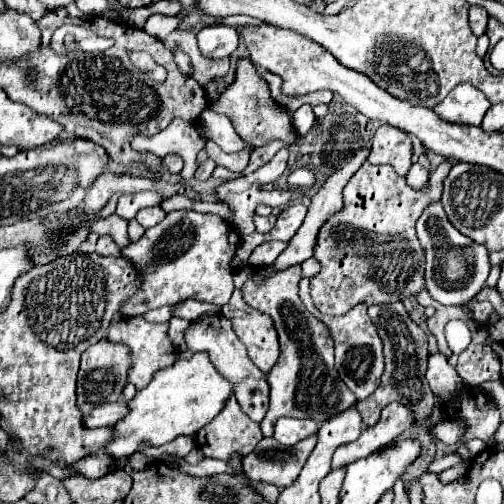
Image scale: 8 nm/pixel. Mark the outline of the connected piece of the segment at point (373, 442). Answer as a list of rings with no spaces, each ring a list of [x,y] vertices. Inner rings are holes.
[[[399,403],[387,405],[383,409],[377,425],[363,429],[363,433],[357,441],[341,445],[335,451],[331,469],[347,467],[349,463],[353,463],[357,459],[363,459],[363,457],[369,457],[371,453],[381,451],[383,447],[391,445],[399,433],[407,431],[413,425],[413,421],[415,421],[415,417],[411,415],[411,411],[405,405],[399,405]]]

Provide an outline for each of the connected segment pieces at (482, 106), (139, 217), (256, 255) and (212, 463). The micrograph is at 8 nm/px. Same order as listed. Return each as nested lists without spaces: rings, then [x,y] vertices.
[[[459,83],[441,103],[433,109],[451,123],[467,123],[467,125],[481,125],[483,115],[491,107],[489,99],[471,83]]]
[[[154,206],[141,209],[137,213],[135,219],[141,223],[143,227],[147,227],[147,229],[149,229],[151,225],[157,225],[165,215],[167,215],[167,213],[165,213],[160,206]]]
[[[281,241],[263,243],[251,253],[249,263],[251,265],[273,265],[273,261],[283,253],[283,249],[287,249],[287,243]]]
[[[205,457],[201,463],[197,463],[197,465],[193,465],[191,467],[192,476],[197,477],[212,477],[213,475],[220,473],[232,474],[236,471],[230,467],[225,461],[211,459]]]

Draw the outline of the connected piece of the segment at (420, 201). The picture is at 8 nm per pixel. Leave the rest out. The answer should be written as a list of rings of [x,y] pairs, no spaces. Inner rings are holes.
[[[443,161],[431,175],[423,189],[415,191],[407,185],[403,177],[399,177],[391,165],[371,165],[365,163],[345,185],[345,207],[339,211],[323,229],[319,231],[319,241],[315,247],[315,257],[321,263],[321,273],[311,279],[311,297],[321,313],[327,315],[345,315],[357,303],[377,305],[403,301],[405,297],[415,295],[423,289],[423,265],[425,253],[417,241],[415,223],[421,217],[423,209],[441,199],[443,181],[451,171],[451,161]]]

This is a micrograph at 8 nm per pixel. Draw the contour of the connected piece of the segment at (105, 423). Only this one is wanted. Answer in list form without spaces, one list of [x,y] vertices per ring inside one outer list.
[[[117,401],[117,403],[111,403],[111,405],[99,405],[81,423],[87,429],[111,427],[115,421],[119,421],[119,417],[123,417],[123,413],[127,413],[127,405],[123,401]]]

